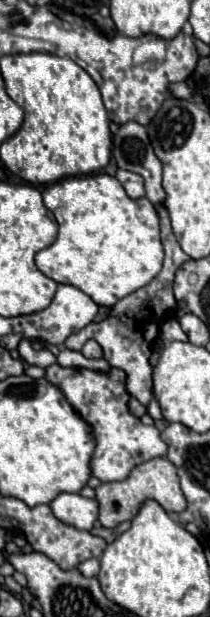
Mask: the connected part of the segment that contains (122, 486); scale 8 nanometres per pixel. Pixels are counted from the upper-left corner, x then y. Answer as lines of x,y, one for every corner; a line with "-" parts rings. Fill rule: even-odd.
152,458
152,460
136,466
130,472
130,476
126,480
122,480
122,482
100,484
96,488
96,500
100,502
98,520
106,528
116,528
120,522
132,520
146,500
156,500
166,512
182,512
188,506
186,498
184,498
184,494
180,490
180,484
178,484
176,466
172,462
168,462
166,458

